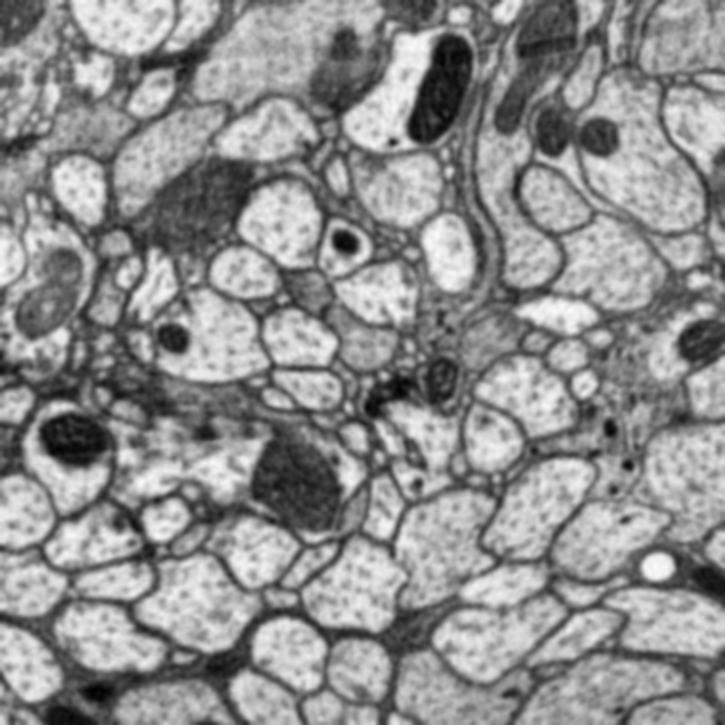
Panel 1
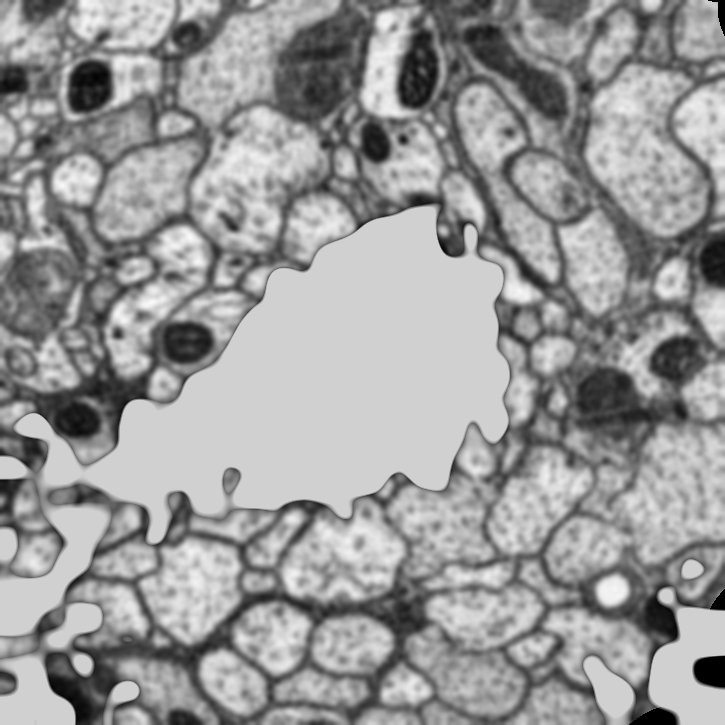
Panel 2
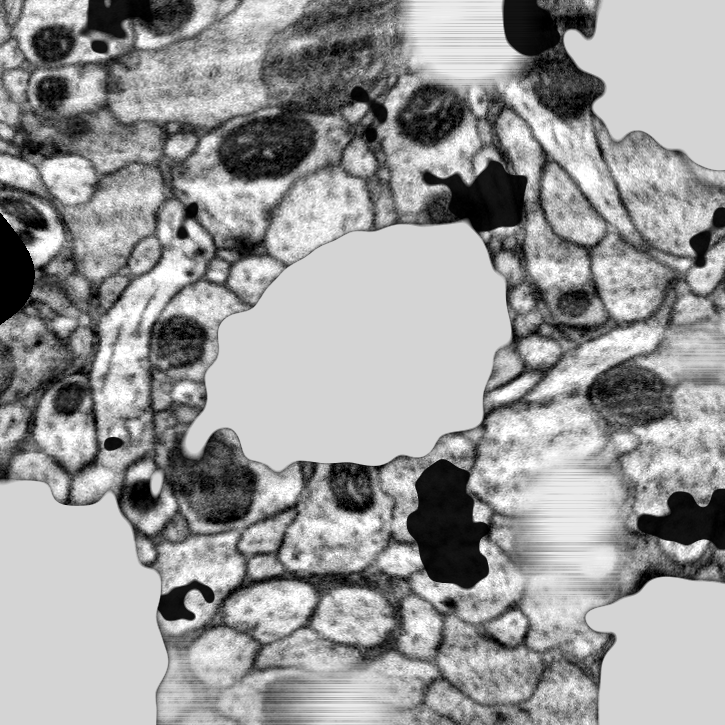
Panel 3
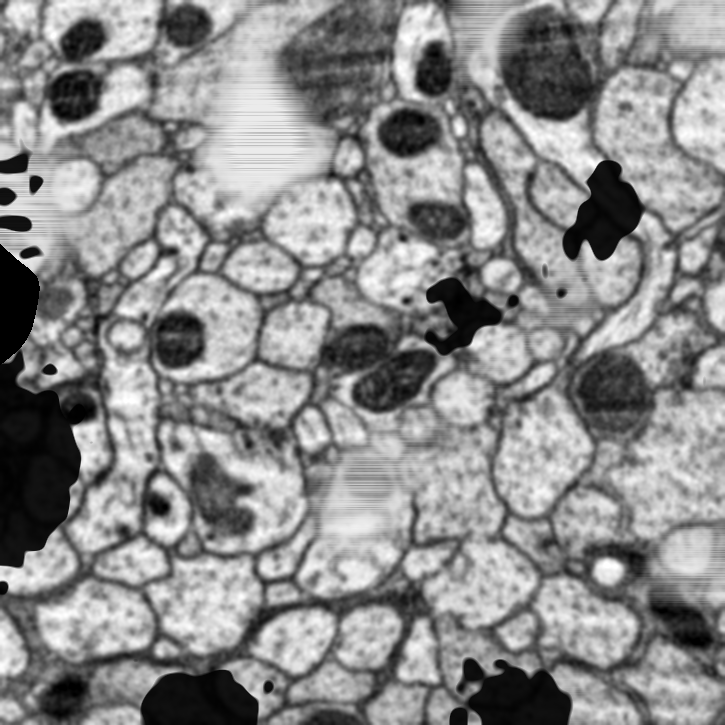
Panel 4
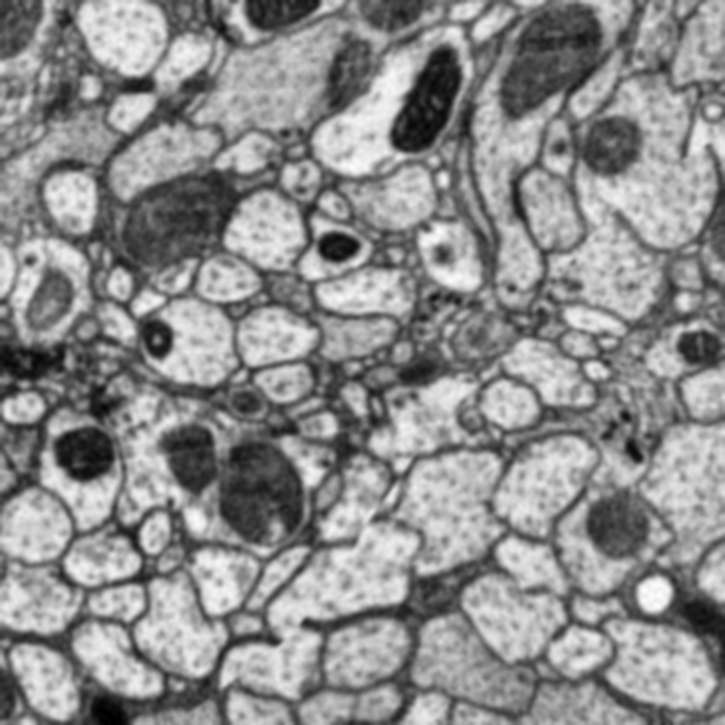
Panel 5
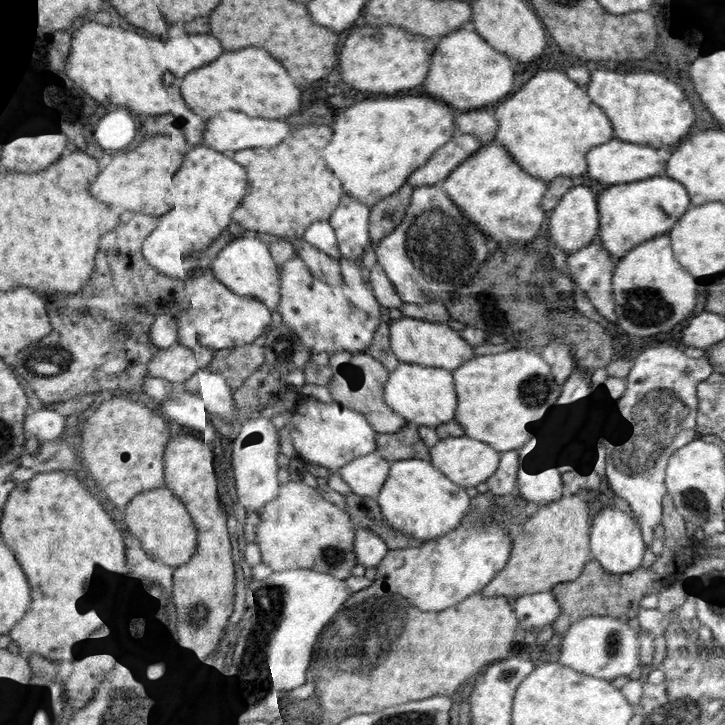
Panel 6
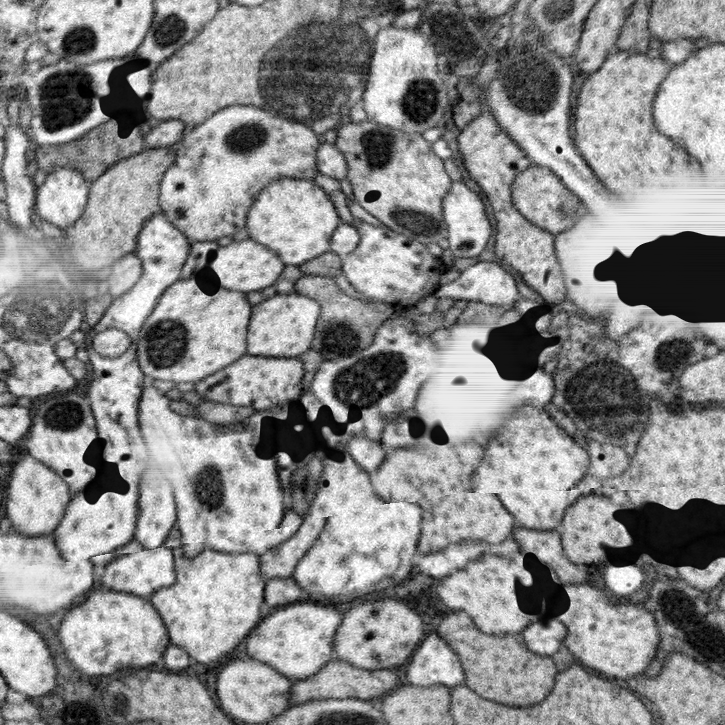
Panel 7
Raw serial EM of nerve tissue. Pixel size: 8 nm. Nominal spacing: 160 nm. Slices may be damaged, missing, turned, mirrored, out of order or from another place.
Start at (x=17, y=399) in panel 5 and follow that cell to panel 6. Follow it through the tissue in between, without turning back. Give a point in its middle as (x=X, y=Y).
(x=705, y=329)

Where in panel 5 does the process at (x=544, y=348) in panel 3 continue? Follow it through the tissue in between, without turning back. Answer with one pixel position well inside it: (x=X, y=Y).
(x=579, y=345)

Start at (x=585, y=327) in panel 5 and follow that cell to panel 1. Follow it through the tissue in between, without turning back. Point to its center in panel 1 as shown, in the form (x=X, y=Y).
(x=568, y=318)

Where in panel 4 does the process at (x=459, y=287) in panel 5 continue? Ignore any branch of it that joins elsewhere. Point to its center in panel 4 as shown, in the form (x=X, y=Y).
(x=489, y=216)

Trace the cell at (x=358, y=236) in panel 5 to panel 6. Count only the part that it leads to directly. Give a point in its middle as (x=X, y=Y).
(x=365, y=477)

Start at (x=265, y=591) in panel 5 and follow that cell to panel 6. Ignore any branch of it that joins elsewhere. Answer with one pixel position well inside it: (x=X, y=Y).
(x=441, y=163)

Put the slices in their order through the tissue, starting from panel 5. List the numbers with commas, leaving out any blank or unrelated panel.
5, 1, 6, 2, 7, 4, 3

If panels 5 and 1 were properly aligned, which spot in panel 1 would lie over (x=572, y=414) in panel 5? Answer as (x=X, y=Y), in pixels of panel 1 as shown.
(x=562, y=441)

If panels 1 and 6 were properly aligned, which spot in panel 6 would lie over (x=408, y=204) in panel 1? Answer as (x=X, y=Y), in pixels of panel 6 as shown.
(x=296, y=513)

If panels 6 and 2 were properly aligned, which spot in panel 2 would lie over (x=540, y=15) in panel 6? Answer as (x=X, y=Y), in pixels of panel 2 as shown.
(x=211, y=705)

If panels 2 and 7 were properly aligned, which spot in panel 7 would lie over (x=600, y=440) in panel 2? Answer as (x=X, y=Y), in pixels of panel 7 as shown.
(x=596, y=429)

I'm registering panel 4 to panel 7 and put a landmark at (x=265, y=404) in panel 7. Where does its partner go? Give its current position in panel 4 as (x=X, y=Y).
(x=280, y=414)

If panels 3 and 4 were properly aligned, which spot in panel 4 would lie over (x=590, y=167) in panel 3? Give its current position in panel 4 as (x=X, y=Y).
(x=586, y=160)

